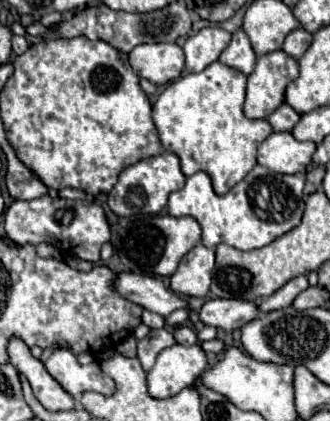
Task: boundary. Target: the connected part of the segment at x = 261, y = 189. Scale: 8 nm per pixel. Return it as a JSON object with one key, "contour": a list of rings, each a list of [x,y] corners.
{"contour":[[[256,165],[226,195],[218,195],[212,189],[212,181],[210,181],[208,173],[198,171],[198,173],[194,173],[186,179],[186,185],[182,189],[178,189],[170,195],[168,213],[174,215],[174,217],[180,217],[180,215],[194,217],[202,227],[202,243],[206,247],[216,247],[220,243],[226,243],[226,245],[232,245],[240,251],[250,251],[250,249],[258,249],[258,247],[272,243],[274,239],[282,237],[284,233],[288,233],[290,229],[294,229],[300,223],[302,213],[304,213],[304,193],[302,193],[302,189],[304,189],[304,175],[278,175],[278,173],[268,171],[266,167]]]}

